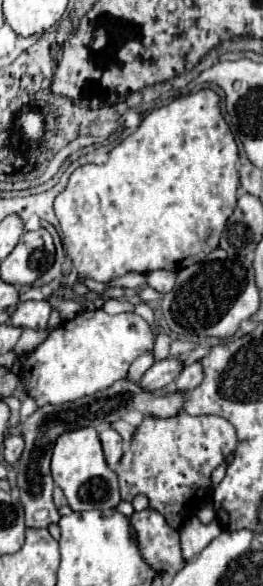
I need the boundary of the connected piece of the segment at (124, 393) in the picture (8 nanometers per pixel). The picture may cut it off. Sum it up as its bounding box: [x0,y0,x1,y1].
[16,379,186,527]

